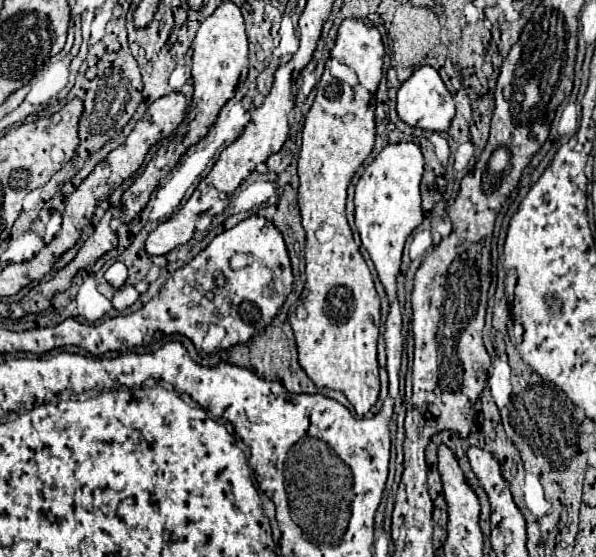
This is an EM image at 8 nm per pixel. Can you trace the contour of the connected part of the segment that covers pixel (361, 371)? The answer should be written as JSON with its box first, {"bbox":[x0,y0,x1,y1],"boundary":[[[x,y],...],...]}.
{"bbox":[289,20,385,416],"boundary":[[[343,20],[343,24],[339,26],[339,32],[337,32],[337,40],[335,40],[335,46],[331,50],[331,58],[339,60],[341,64],[347,64],[355,74],[357,74],[357,84],[355,86],[349,86],[347,82],[341,82],[337,78],[333,78],[331,74],[323,74],[321,76],[321,82],[317,86],[317,96],[315,96],[315,102],[311,106],[311,110],[307,112],[307,118],[303,124],[303,146],[301,146],[301,154],[299,154],[299,166],[297,166],[297,172],[299,172],[299,208],[301,208],[302,226],[307,232],[307,242],[305,242],[305,274],[307,274],[307,282],[305,282],[305,288],[301,292],[301,302],[303,302],[303,308],[307,310],[307,318],[305,320],[292,319],[292,312],[289,314],[289,322],[295,334],[295,342],[298,352],[298,361],[301,364],[301,368],[305,370],[305,374],[313,380],[315,386],[325,386],[325,388],[331,388],[331,390],[339,390],[347,396],[347,400],[351,402],[351,406],[355,408],[355,414],[357,416],[365,416],[377,402],[377,396],[379,396],[379,368],[377,368],[377,338],[379,338],[379,296],[375,292],[375,286],[373,286],[373,276],[359,252],[359,246],[353,242],[353,234],[351,234],[351,228],[347,224],[347,218],[345,218],[345,200],[347,200],[347,186],[351,182],[351,178],[355,176],[357,168],[365,162],[365,158],[371,154],[373,150],[373,144],[375,144],[375,90],[379,86],[379,80],[381,80],[381,74],[383,74],[383,56],[385,56],[385,46],[383,46],[383,40],[381,40],[381,34],[375,26],[369,26],[365,24],[363,20]]]}

